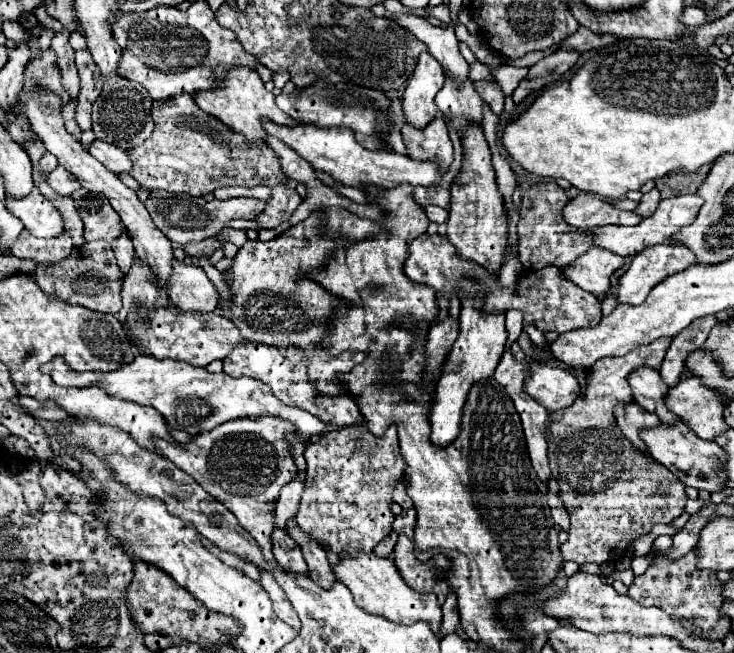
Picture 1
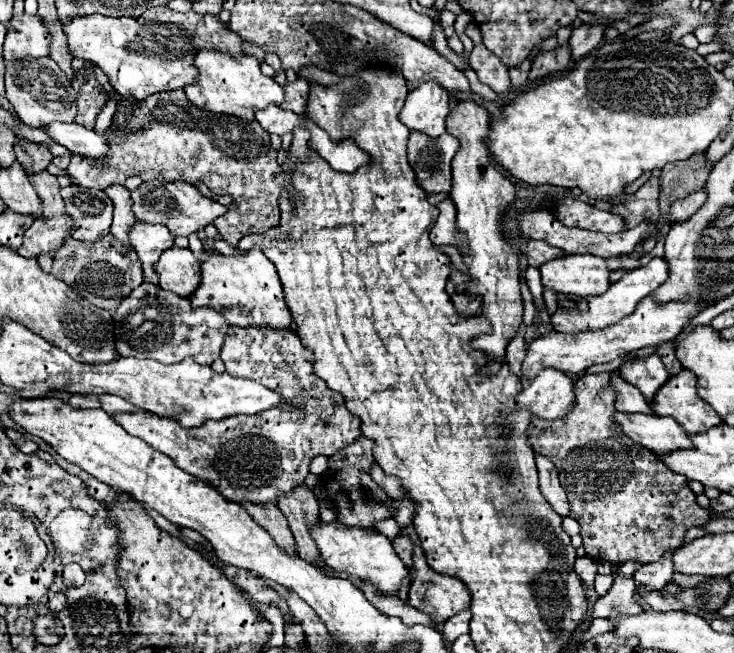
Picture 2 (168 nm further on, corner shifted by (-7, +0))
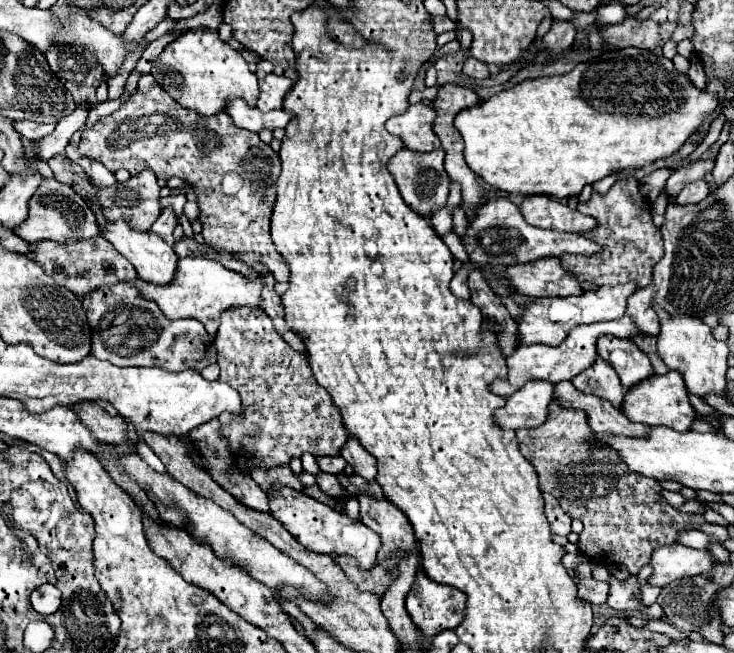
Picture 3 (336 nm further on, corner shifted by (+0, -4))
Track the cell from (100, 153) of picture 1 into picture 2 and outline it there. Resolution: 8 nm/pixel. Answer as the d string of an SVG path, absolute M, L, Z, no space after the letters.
M54 123L46 129L46 133L72 153L96 159L104 159L108 155L108 139L104 135L96 135L90 129L84 129L78 123Z

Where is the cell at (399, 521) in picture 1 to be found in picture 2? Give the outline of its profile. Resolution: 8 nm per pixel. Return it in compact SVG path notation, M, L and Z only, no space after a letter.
M396 499L392 503L392 509L396 509L394 521L402 529L408 529L412 525L412 521L414 521L414 505L412 505L412 499Z

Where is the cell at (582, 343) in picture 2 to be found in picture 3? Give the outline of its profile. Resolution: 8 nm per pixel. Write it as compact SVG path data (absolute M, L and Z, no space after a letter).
M625 315L625 317L621 317L617 321L609 321L609 323L591 323L591 325L575 327L559 347L549 347L549 345L517 347L517 351L507 359L507 367L509 367L507 377L493 381L491 383L491 393L501 395L501 397L513 395L517 389L523 387L523 383L527 383L531 379L543 379L543 381L549 381L553 385L559 383L559 381L565 381L565 379L573 379L581 371L591 367L593 361L599 357L597 355L597 339L601 335L613 335L613 337L619 337L619 339L631 339L637 333L639 331L637 331L635 323L629 319L629 315Z

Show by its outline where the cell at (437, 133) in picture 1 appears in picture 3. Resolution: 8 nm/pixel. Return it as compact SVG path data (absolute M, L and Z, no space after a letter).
M401 149L395 157L389 159L387 167L389 167L389 173L393 175L405 203L417 211L417 215L421 217L431 217L435 211L443 209L445 203L447 203L447 193L449 193L449 175L445 173L443 169L443 157L445 157L445 151L443 149L437 149L429 155L417 155L409 149Z

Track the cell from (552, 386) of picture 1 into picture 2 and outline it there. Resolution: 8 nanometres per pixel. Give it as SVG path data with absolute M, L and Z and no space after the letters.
M542 369L536 379L526 387L516 401L540 419L560 419L574 407L574 383L572 377L556 371Z

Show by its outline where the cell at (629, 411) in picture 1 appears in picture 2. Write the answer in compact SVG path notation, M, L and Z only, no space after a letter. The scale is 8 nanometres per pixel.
M614 375L614 389L618 393L616 397L616 411L620 413L654 413L650 403L644 399L644 395L630 383L626 383L622 377Z

